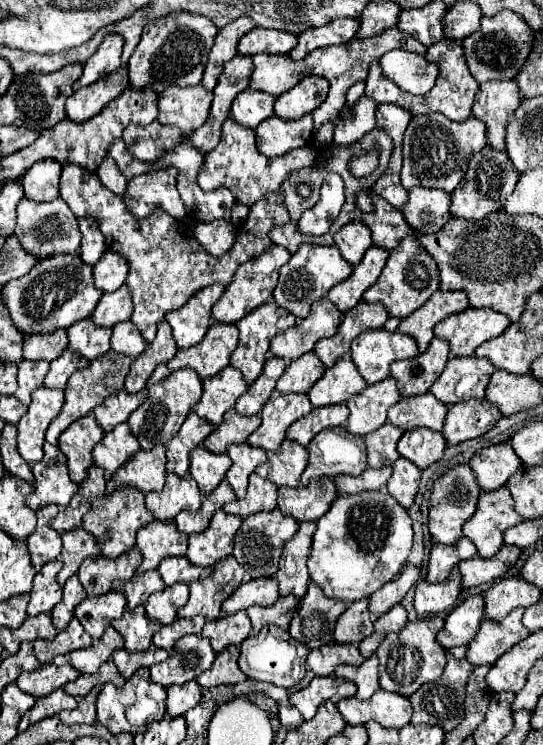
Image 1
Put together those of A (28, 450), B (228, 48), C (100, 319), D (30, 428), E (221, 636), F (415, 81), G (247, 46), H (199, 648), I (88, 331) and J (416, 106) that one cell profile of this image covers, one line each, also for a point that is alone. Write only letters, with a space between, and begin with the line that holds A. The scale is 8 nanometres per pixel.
A D
B
C
E
F
G
H
I
J

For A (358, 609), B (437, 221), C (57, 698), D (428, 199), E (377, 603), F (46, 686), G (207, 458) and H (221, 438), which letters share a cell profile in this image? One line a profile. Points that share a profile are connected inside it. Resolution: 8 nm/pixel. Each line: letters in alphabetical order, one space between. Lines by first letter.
A
B D
C
E
F
G
H

